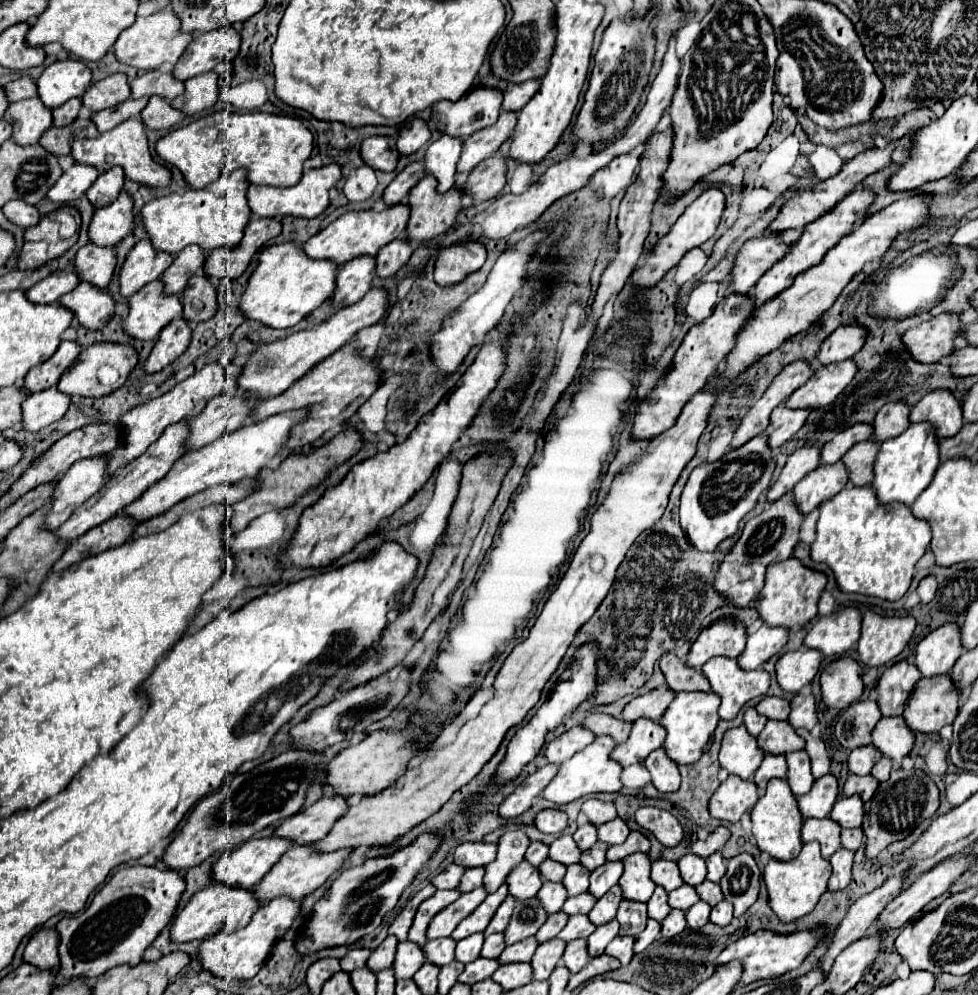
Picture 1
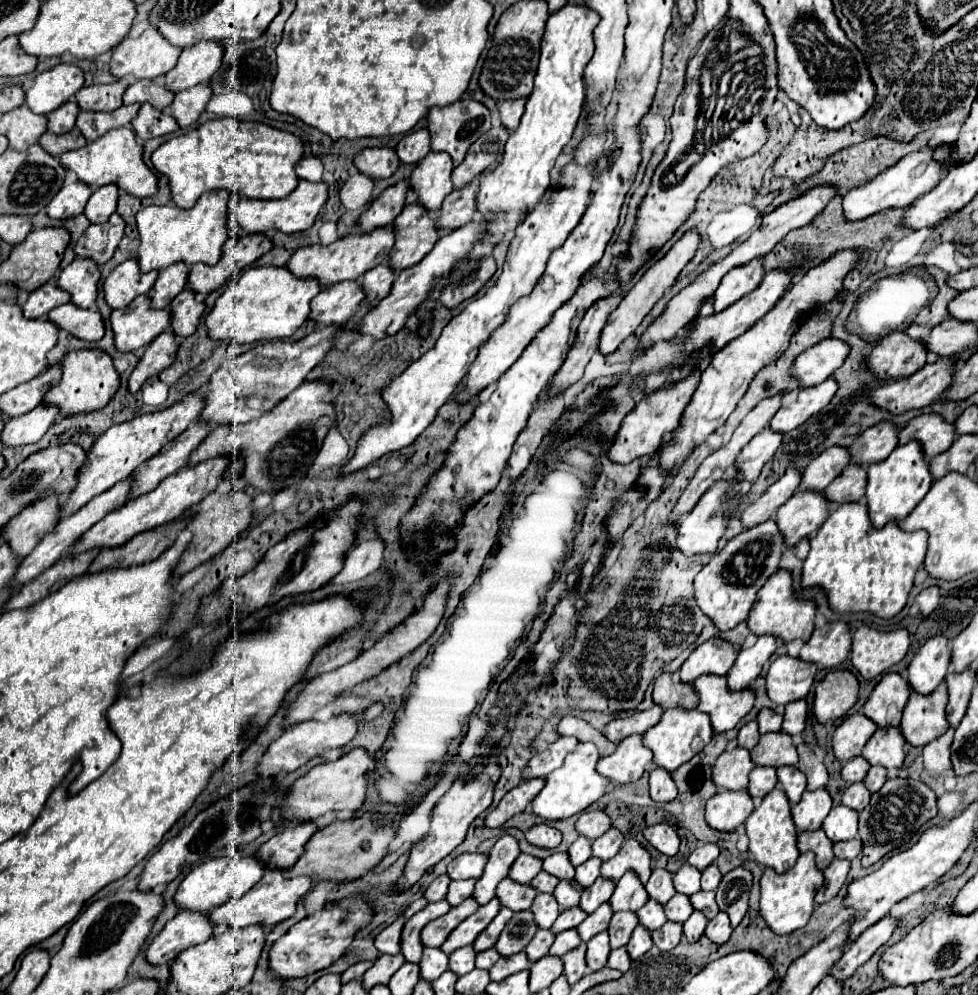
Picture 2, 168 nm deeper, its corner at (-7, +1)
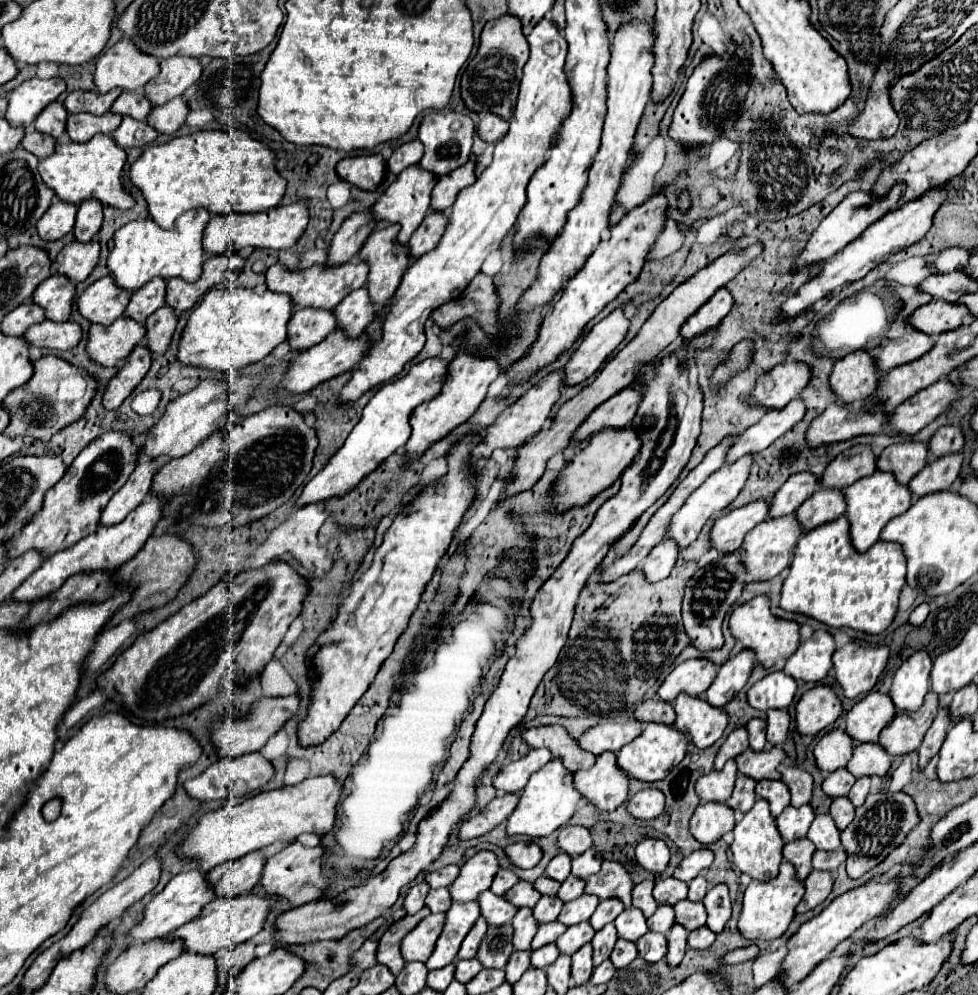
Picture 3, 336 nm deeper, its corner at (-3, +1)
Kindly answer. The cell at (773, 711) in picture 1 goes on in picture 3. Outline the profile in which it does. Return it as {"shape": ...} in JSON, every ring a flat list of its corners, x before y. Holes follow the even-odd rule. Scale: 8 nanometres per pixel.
{"shape":[[752,719,746,725,748,731,748,743,752,751,762,751,766,745,766,735,764,735,764,721,762,719]]}

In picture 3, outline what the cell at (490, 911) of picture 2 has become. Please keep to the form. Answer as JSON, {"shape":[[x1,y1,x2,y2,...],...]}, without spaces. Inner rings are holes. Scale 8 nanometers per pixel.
{"shape":[[454,901,450,905,450,909,446,911,444,929,436,941,436,949,430,955,430,959,426,961,428,971,442,969,442,967,456,961,456,953,460,949,460,943,466,937,466,933,472,929,472,925,478,917,480,917,480,913,478,913,476,901,470,901,470,903]]}

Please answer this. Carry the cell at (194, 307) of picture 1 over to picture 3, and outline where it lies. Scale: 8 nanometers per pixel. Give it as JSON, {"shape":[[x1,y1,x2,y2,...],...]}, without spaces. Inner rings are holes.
{"shape":[[166,305,160,307,158,311,154,311,148,319,146,319,146,347,150,349,152,357,162,355,168,349,168,343,172,339,172,333,176,329,176,315,174,311]]}

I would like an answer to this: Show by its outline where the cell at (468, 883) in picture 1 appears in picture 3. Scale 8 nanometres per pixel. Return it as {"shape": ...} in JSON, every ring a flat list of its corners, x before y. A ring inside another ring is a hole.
{"shape":[[446,887,430,891,428,897,426,897,426,901,424,901,424,905,426,905,432,913,444,913,444,911,450,907,450,903,452,903,452,899,450,899,450,893,448,893]]}

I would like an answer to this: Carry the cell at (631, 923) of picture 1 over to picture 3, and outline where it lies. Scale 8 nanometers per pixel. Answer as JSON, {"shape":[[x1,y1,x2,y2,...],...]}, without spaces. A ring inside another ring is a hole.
{"shape":[[608,923,606,927,602,927,594,939,592,939,592,947,594,947,594,955,592,955,592,961,594,961,594,967,598,967,604,959,610,957,612,949,614,949,614,943,616,943,616,927,612,923]]}

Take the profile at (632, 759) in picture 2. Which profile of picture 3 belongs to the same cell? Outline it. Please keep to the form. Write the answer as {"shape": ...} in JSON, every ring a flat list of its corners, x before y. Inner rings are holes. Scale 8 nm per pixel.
{"shape":[[602,753,602,755,598,755,598,759,596,759,596,763,594,763,592,769,588,769,588,771,576,771,574,773,572,783,576,785,580,797,586,799,590,805,594,805,598,813,614,811,628,797,628,775,624,775,616,767,616,755,614,753]]}

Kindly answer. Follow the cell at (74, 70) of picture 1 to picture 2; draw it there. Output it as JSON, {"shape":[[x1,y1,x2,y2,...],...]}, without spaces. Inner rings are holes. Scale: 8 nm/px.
{"shape":[[58,63,56,67,40,73,34,85,26,91,28,107,38,115,48,115,50,111,64,105,68,99,84,87,84,71,76,65]]}

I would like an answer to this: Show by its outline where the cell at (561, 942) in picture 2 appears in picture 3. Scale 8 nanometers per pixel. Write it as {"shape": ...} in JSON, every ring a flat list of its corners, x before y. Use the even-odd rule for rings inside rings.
{"shape":[[552,943,552,945,544,945,544,947,536,949,536,951,532,951,530,967,534,967,534,969,544,969,544,967,548,967,550,963,554,963,558,955,560,955,560,953,558,953,558,947,556,947,554,943]]}

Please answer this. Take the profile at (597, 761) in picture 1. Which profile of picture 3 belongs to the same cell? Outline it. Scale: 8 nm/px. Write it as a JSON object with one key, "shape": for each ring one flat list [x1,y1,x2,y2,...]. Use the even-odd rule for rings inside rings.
{"shape":[[552,759,548,765,544,765,544,769,536,771,528,779,526,787,520,791,518,805,512,813,512,817,508,817,508,821,506,821,506,835,510,835,510,837,526,835,530,839,546,837,570,821,578,801,580,801,580,793,572,785,572,773,564,769,560,759]]}

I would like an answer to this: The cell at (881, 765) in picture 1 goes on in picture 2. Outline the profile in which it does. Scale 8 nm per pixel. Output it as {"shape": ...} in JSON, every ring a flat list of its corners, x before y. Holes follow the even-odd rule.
{"shape":[[882,765,870,767,870,771,868,771,864,783,866,783,866,787,868,787,870,791,878,791,878,789,886,783,886,769,884,769]]}

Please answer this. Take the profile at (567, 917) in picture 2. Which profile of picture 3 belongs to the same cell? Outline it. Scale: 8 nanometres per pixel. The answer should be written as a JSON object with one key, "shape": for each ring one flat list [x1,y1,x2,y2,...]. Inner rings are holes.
{"shape":[[558,921,540,925,540,927,538,927,538,933,536,933,534,941,532,941,532,949,540,949,540,947,544,947,544,945,548,945,548,943,554,943,564,931,566,931,566,927,560,925]]}

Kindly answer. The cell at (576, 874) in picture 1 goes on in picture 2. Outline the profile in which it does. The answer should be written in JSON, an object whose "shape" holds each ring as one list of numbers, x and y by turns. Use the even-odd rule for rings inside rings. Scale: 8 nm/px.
{"shape":[[560,881,558,887,554,889,554,897,556,897,562,911,578,905,580,893,582,893,582,889,576,885,576,881]]}

